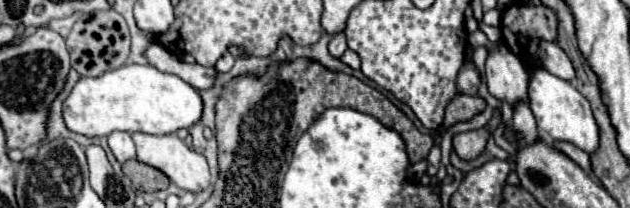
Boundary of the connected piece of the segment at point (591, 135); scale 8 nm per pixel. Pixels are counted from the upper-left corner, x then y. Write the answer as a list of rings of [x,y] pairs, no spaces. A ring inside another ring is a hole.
[[[525,67],[529,73],[529,109],[533,111],[539,131],[549,135],[553,141],[567,141],[587,153],[593,153],[599,147],[599,127],[591,113],[589,101],[573,87],[571,81],[549,75],[543,67]]]

